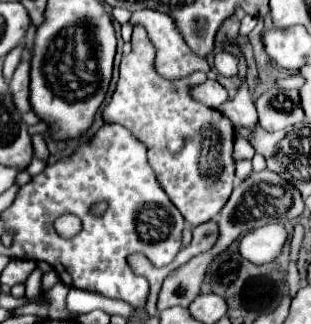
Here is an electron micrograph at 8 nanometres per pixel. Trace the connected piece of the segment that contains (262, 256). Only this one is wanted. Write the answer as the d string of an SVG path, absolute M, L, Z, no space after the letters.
M279 223L263 225L259 229L249 231L239 241L239 255L249 263L263 265L267 261L273 261L281 253L285 239L287 239L287 231L283 225Z

